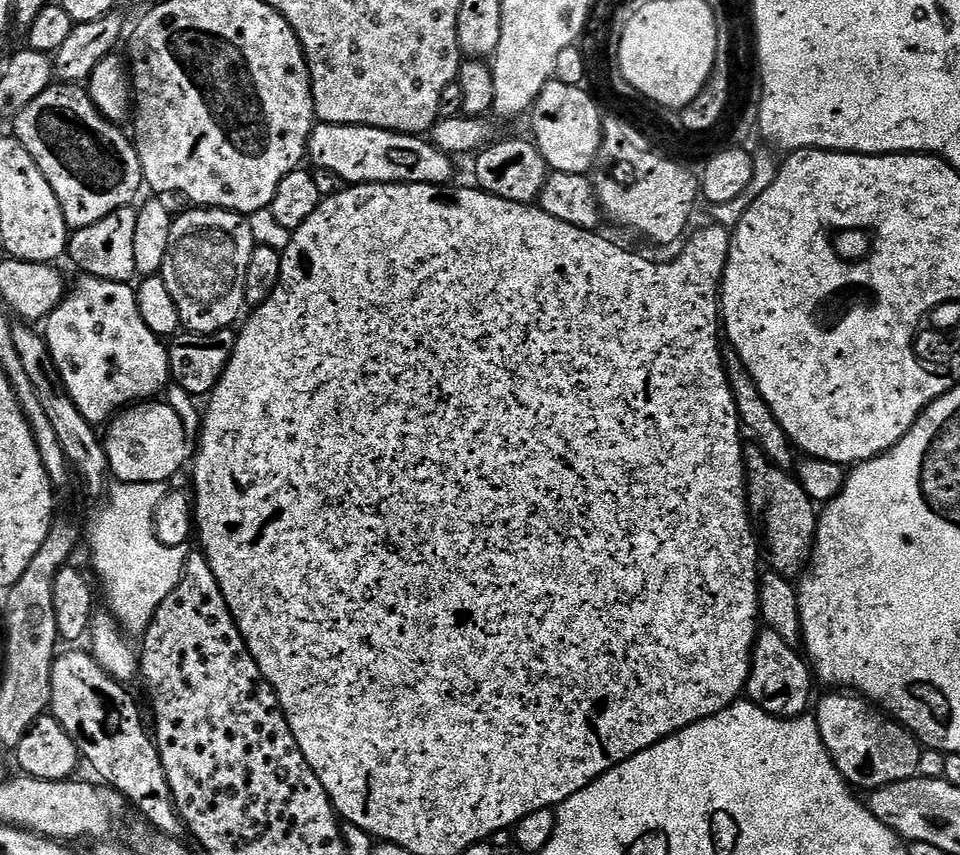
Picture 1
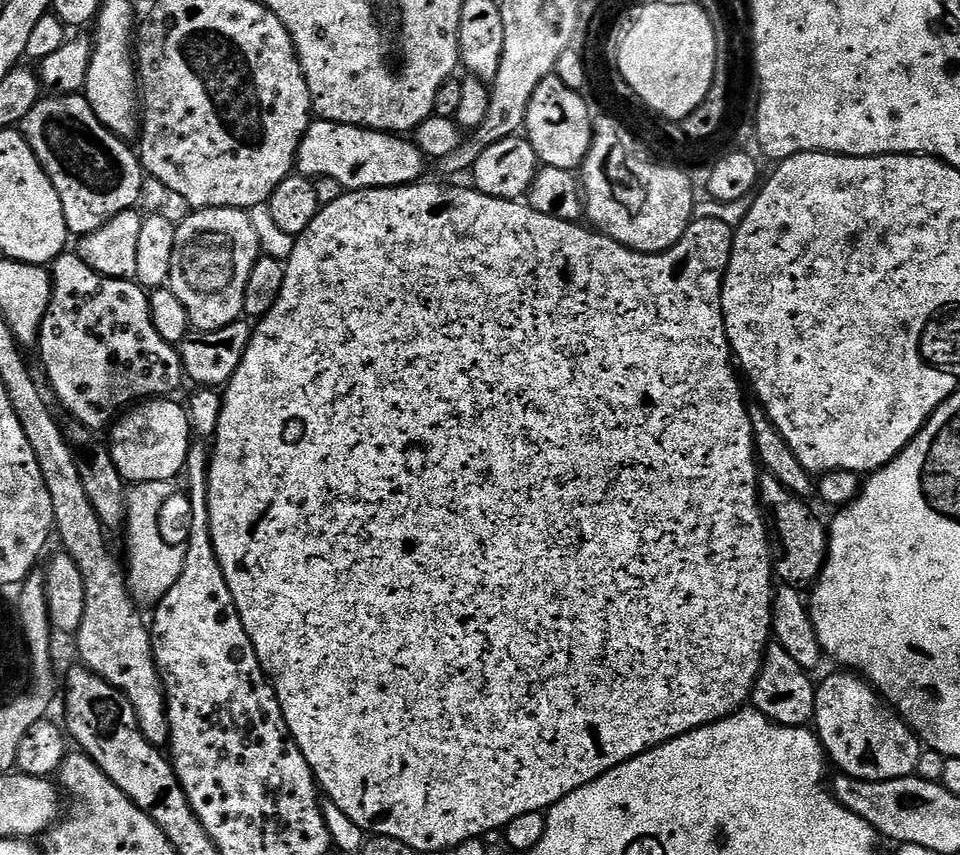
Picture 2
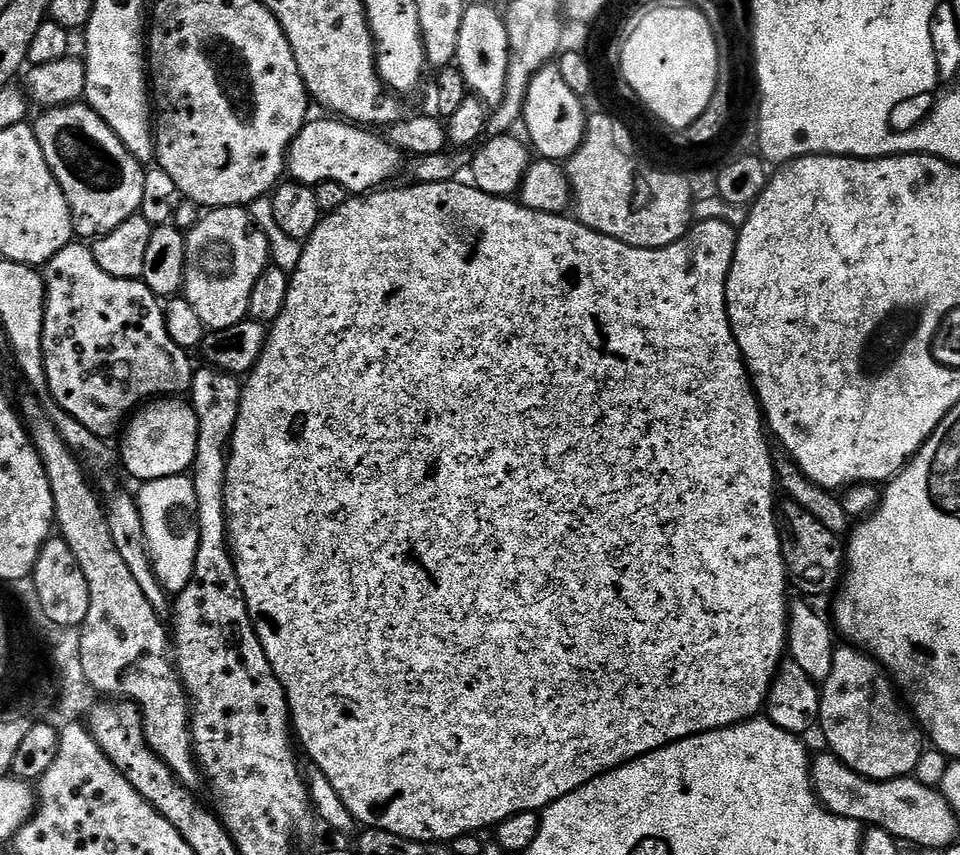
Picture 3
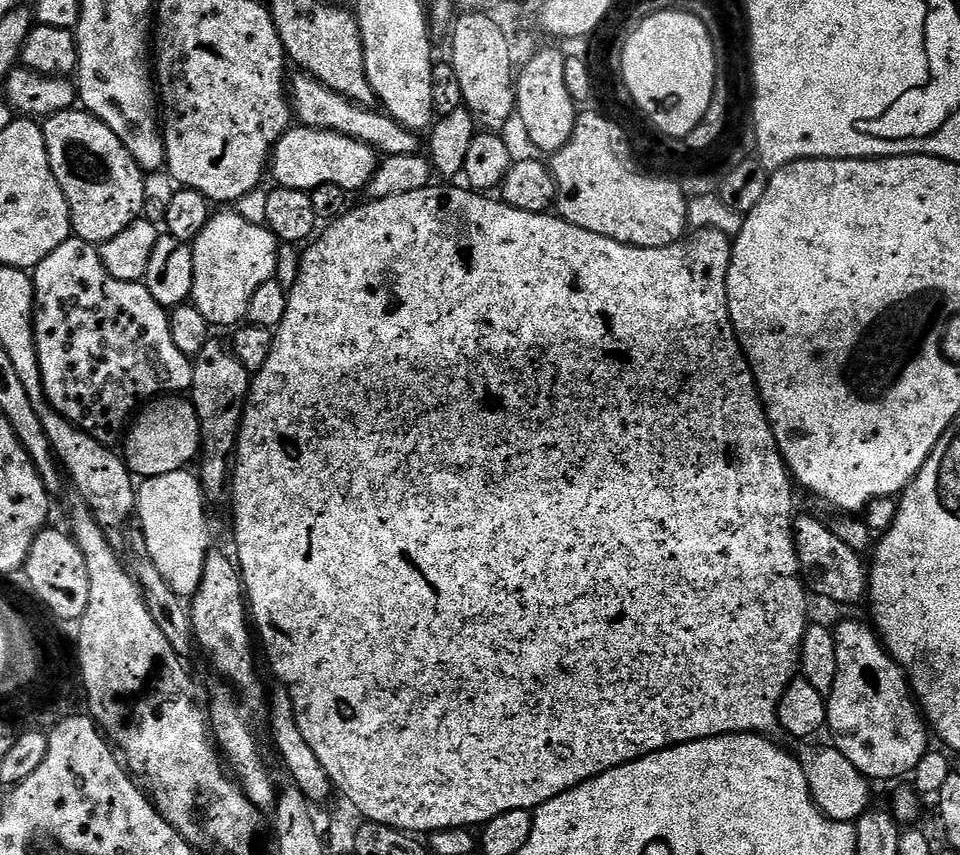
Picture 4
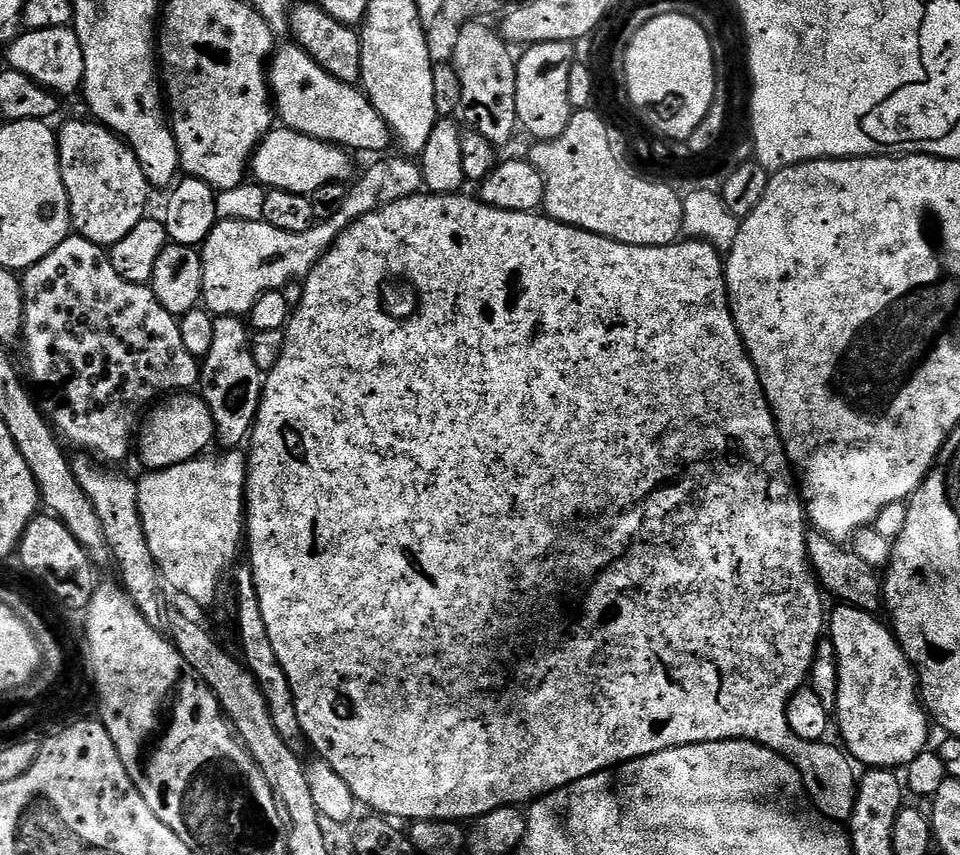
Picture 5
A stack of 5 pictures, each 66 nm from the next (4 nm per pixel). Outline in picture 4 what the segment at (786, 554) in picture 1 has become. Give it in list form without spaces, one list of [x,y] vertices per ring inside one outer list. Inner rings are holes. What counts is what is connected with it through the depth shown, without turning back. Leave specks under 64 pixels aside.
[[[812,516],[795,517],[792,526],[792,537],[796,543],[796,553],[798,554],[798,562],[800,563],[800,574],[809,591],[809,593],[821,596],[824,600],[837,600],[840,604],[856,604],[865,599],[868,594],[868,568],[866,567],[865,557],[859,552],[850,550],[850,546],[846,546],[846,542],[841,542],[823,519],[815,520]]]

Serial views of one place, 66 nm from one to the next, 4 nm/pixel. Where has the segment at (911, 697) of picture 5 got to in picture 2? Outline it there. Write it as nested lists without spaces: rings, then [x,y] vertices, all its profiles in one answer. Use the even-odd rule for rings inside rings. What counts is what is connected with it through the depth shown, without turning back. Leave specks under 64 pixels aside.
[[[836,670],[833,676],[816,684],[816,701],[814,702],[814,731],[820,738],[827,759],[837,764],[839,771],[845,776],[853,776],[859,780],[870,782],[886,782],[894,778],[902,778],[915,773],[918,758],[922,751],[921,741],[915,732],[901,720],[896,709],[889,706],[884,697],[859,674],[848,670]]]

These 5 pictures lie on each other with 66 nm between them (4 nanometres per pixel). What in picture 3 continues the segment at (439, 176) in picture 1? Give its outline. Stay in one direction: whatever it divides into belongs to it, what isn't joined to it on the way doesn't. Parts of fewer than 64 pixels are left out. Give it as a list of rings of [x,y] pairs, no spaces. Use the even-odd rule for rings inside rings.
[[[324,118],[328,120],[309,119],[304,129],[294,138],[294,142],[288,148],[286,172],[297,184],[315,186],[326,182],[338,182],[346,186],[349,194],[367,194],[381,186],[387,185],[388,180],[400,168],[402,153],[399,148],[388,143],[383,135],[375,136],[375,131],[364,126],[357,126],[351,122],[345,122],[339,118]]]

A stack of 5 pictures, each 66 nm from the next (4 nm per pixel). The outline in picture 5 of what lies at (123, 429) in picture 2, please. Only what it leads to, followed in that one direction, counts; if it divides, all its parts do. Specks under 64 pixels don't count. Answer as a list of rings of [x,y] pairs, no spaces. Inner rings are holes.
[[[188,390],[161,399],[143,417],[138,428],[138,452],[140,448],[140,460],[148,470],[178,466],[187,460],[197,459],[209,451],[207,448],[214,444],[215,440],[216,427],[210,414],[210,406],[206,406],[199,394]]]

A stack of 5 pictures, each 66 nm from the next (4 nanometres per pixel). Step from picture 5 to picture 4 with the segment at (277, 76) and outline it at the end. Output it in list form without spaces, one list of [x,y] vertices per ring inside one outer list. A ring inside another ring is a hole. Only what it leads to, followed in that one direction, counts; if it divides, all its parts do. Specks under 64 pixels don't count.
[[[296,74],[290,80],[290,103],[294,109],[294,116],[305,128],[321,128],[327,132],[337,132],[346,138],[354,138],[366,146],[370,146],[381,157],[394,154],[417,154],[421,151],[422,140],[415,132],[411,132],[406,126],[383,111],[371,112],[371,107],[356,104],[353,100],[347,100],[338,95],[334,90],[327,88],[322,82],[318,82],[313,76]]]

